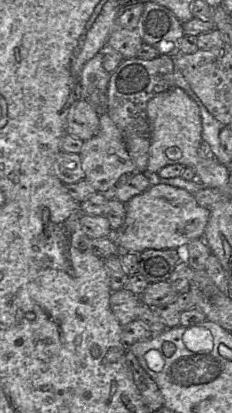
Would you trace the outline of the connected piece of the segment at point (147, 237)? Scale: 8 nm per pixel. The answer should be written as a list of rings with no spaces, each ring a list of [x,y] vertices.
[[[153,183],[143,193],[132,197],[125,203],[126,216],[123,225],[117,230],[111,230],[111,236],[122,252],[141,253],[147,249],[163,250],[176,249],[194,239],[204,238],[210,211],[197,204],[193,194],[167,184]]]

